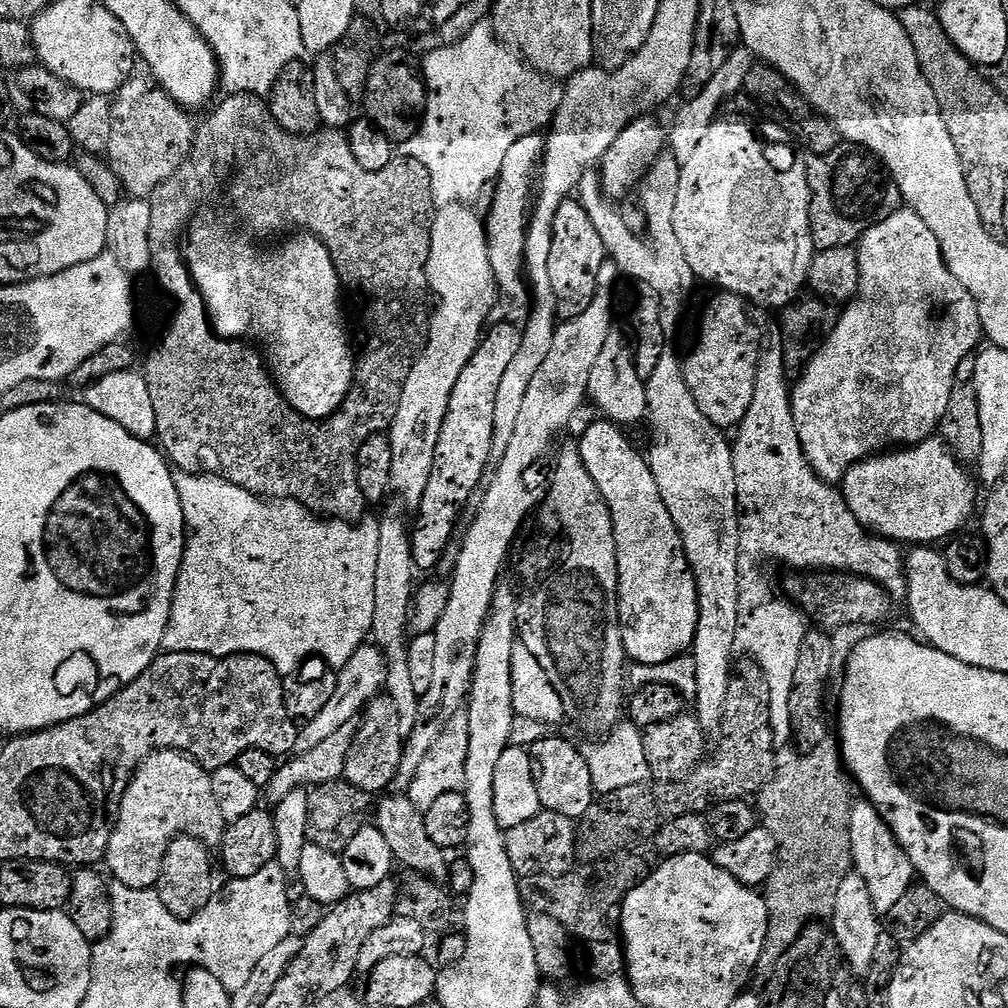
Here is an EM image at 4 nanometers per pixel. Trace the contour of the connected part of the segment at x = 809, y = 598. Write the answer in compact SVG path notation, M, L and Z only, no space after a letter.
M792 574L785 582L783 591L791 597L793 601L800 600L799 607L803 609L809 617L816 616L816 620L821 629L835 630L845 628L847 624L866 624L875 626L880 624L892 612L894 601L880 584L875 584L873 580L868 580L864 576L854 576L851 574L812 574L805 582L800 574Z

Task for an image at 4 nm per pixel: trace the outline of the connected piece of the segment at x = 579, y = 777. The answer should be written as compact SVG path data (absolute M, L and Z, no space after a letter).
M552 734L545 735L543 740L531 745L530 755L534 786L538 786L541 809L554 814L566 814L566 818L579 821L586 814L586 810L590 810L594 799L587 755L581 749L579 752L570 741Z

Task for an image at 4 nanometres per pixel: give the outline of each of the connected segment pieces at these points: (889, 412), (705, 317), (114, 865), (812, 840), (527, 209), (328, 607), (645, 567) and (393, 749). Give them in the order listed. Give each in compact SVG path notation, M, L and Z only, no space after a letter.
M901 207L900 211L895 212L890 218L886 218L886 222L878 222L878 226L866 230L866 234L860 239L858 245L858 263L860 282L863 285L862 295L853 299L845 307L849 308L844 313L842 311L839 313L831 332L824 337L819 347L809 355L803 365L805 368L804 373L800 376L800 381L797 384L795 381L790 392L792 414L808 465L816 471L816 475L820 479L828 481L833 486L839 485L845 474L848 473L848 469L860 460L866 460L869 456L883 453L893 446L911 446L920 444L924 440L933 439L942 422L942 414L946 414L946 406L950 403L950 390L954 390L958 366L977 351L978 345L981 343L979 340L982 340L982 329L975 298L964 289L962 282L948 268L944 255L940 252L940 243L934 230L930 230L930 226L926 226L926 222L922 222L922 218L918 218L918 214L913 212L911 208Z
M721 291L704 308L700 316L700 333L696 345L683 357L684 377L698 410L714 426L721 430L732 430L746 418L750 401L754 398L756 364L761 353L756 352L756 328L744 313L745 301L733 292Z
M156 752L153 756L148 756L137 768L135 776L128 783L128 789L126 794L122 798L120 803L120 813L116 819L116 825L114 830L110 834L110 846L108 847L108 855L106 857L106 865L108 864L107 871L113 872L115 883L122 886L130 886L134 890L146 890L147 888L155 889L158 878L162 874L162 862L164 861L164 855L166 850L170 846L170 842L178 836L192 836L195 840L201 840L209 846L219 846L224 842L224 830L226 827L226 821L222 818L222 810L218 810L218 801L214 799L214 786L212 785L212 778L203 766L196 763L190 756L184 755L182 752Z
M825 742L813 752L806 753L797 752L792 746L777 747L776 769L754 800L759 823L766 830L770 830L770 834L774 834L774 842L778 846L774 874L770 874L770 878L762 885L762 895L768 911L768 929L764 949L754 973L755 979L760 979L760 982L766 982L772 977L782 954L786 954L786 950L790 950L790 946L798 942L804 931L817 922L831 921L838 890L854 868L850 846L853 785L846 775L841 753L830 745L831 743Z
M531 132L526 134L522 138L518 138L518 142L514 142L514 146L510 146L510 150L506 150L506 158L502 161L502 170L499 176L494 181L494 189L496 193L492 196L492 209L489 210L488 216L486 215L486 233L488 235L488 254L490 256L490 270L494 270L494 278L496 279L496 286L498 289L498 299L496 305L492 308L491 319L496 322L504 322L509 319L508 316L512 312L512 303L519 298L520 295L525 295L526 292L526 273L524 270L524 243L526 242L526 234L528 233L528 221L530 219L530 213L534 208L534 181L538 176L538 169L544 159L544 141L545 137L540 132Z
M177 471L176 489L182 502L184 515L184 557L170 606L170 622L166 626L163 651L197 652L211 656L237 656L240 652L253 652L264 656L283 677L289 676L309 658L319 658L331 668L344 667L358 648L369 639L374 622L374 572L377 569L379 519L365 518L357 523L348 524L345 520L325 520L315 516L309 508L304 508L293 500L269 500L255 496L250 490L242 490L234 482L216 474L193 474Z
M596 418L596 421L578 437L580 445L580 457L582 462L586 462L586 470L590 470L590 478L598 486L602 498L612 515L612 525L614 526L614 542L616 543L616 557L618 558L618 578L620 579L620 633L624 639L624 651L629 661L637 660L640 664L664 664L671 665L677 656L683 656L691 649L696 630L698 628L698 590L696 589L696 579L691 568L688 567L688 559L682 546L682 538L674 526L674 518L670 518L670 510L666 510L666 502L662 502L662 494L658 494L658 482L654 482L654 474L650 470L648 461L643 451L639 452L630 441L624 437L625 429L619 424L614 424L610 420Z
M387 694L376 695L359 717L356 737L350 746L350 754L346 754L343 779L369 794L380 792L383 788L391 789L396 783L405 741L402 722L398 722L398 709L395 708L393 699Z

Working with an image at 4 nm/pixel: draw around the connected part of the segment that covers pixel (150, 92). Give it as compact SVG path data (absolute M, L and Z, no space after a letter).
M133 74L129 76L124 85L114 93L114 99L112 100L112 117L114 118L114 123L110 134L110 150L106 157L108 165L114 170L114 174L118 174L118 178L122 182L125 193L132 198L151 197L152 192L158 190L158 186L162 186L162 182L166 182L166 178L170 178L182 165L189 163L192 154L192 141L195 140L197 134L197 129L194 127L194 120L192 124L191 118L188 117L191 115L189 115L185 109L181 108L178 102L174 102L174 98L170 98L170 94L167 90L160 87L160 85L152 79L151 75L143 75L144 76Z

